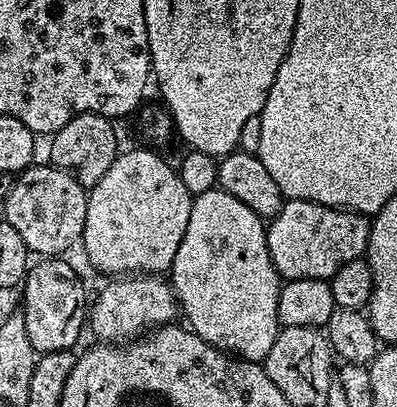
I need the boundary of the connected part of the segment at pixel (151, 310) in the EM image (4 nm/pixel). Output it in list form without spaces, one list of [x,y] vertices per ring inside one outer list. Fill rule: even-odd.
[[[124,274],[112,278],[90,304],[90,326],[100,342],[131,342],[145,330],[171,324],[177,319],[176,294],[167,279],[156,274]]]

